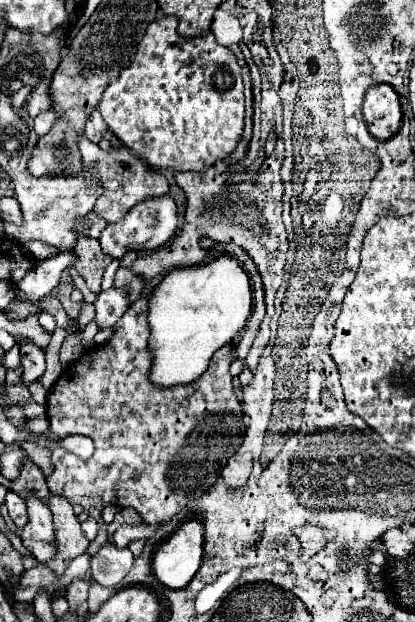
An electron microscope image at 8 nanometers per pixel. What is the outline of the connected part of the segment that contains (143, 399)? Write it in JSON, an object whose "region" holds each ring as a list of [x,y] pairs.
{"region":[[[149,292],[129,306],[123,318],[115,324],[115,334],[109,342],[83,354],[49,390],[47,434],[51,438],[69,434],[89,436],[95,442],[95,454],[83,462],[75,454],[53,454],[53,448],[47,446],[55,468],[53,476],[47,478],[47,486],[53,494],[61,494],[71,504],[85,506],[85,510],[103,508],[105,504],[121,504],[135,508],[145,522],[161,524],[181,512],[189,498],[201,496],[215,484],[227,458],[237,452],[245,426],[241,422],[241,404],[231,386],[229,364],[233,360],[233,346],[229,344],[213,354],[209,370],[199,382],[181,388],[157,388],[147,380],[151,368],[151,358],[147,354],[147,294]]]}

